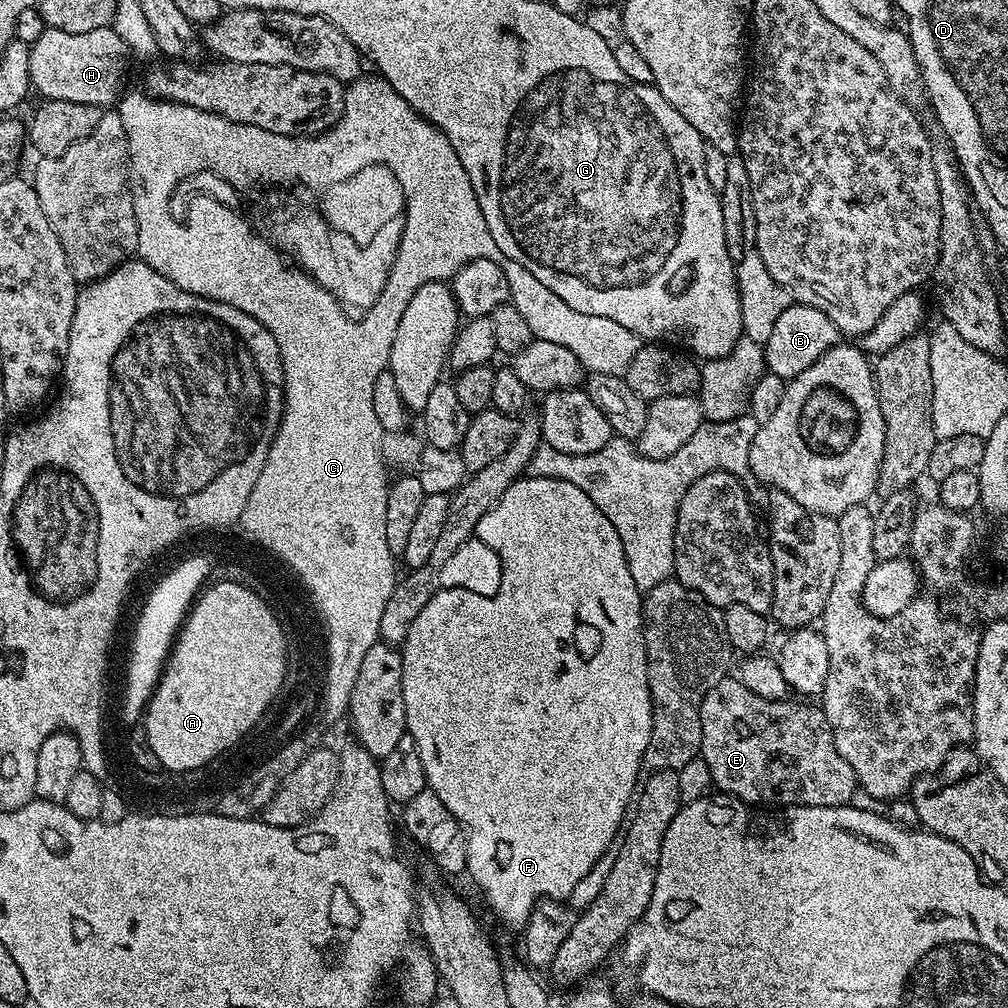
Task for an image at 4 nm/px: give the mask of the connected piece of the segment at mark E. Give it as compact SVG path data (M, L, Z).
M725 678L706 695L700 707L702 742L700 756L710 766L713 785L721 793L735 796L749 806L775 806L777 809L798 806L830 806L842 808L851 802L858 785L856 775L838 754L834 734L824 717L823 707L815 703L797 702L795 699L771 700L746 690L738 678Z

